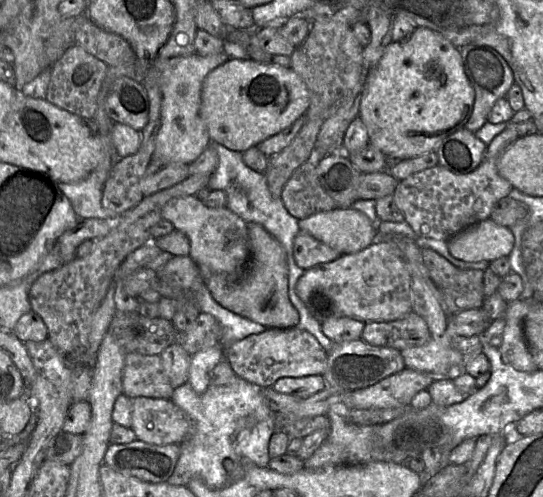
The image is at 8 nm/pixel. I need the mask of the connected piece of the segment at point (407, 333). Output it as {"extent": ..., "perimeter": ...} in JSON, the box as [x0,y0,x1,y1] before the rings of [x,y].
{"extent":[361,311,431,351],"perimeter":[[[414,311],[393,321],[367,322],[361,335],[361,340],[372,346],[390,347],[399,351],[422,346],[431,338],[426,321]]]}

